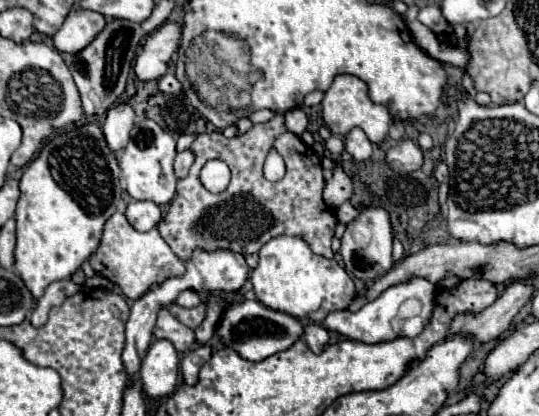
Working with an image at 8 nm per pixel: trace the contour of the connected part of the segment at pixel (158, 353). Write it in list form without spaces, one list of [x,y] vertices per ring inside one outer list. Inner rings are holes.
[[[156,340],[142,362],[140,378],[148,396],[160,398],[174,392],[178,382],[178,352],[170,340]]]

